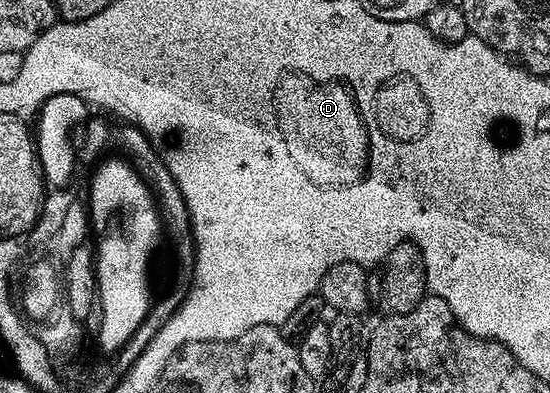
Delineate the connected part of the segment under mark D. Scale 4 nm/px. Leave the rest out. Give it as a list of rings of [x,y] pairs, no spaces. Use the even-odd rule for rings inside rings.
[[[281,65],[281,73],[277,73],[277,77],[273,77],[273,81],[269,81],[269,109],[273,109],[273,125],[277,125],[277,137],[281,137],[281,145],[285,145],[285,161],[293,161],[293,169],[297,169],[297,173],[301,173],[301,181],[309,181],[309,185],[313,185],[313,189],[317,189],[317,193],[349,193],[349,189],[357,189],[357,185],[365,185],[365,181],[368,181],[371,176],[366,120],[358,111],[354,93],[355,86],[353,86],[353,81],[349,81],[349,77],[313,77],[313,73],[309,73],[309,69],[301,69],[301,65]],[[361,163],[363,163],[363,170],[359,175],[357,169]]]

